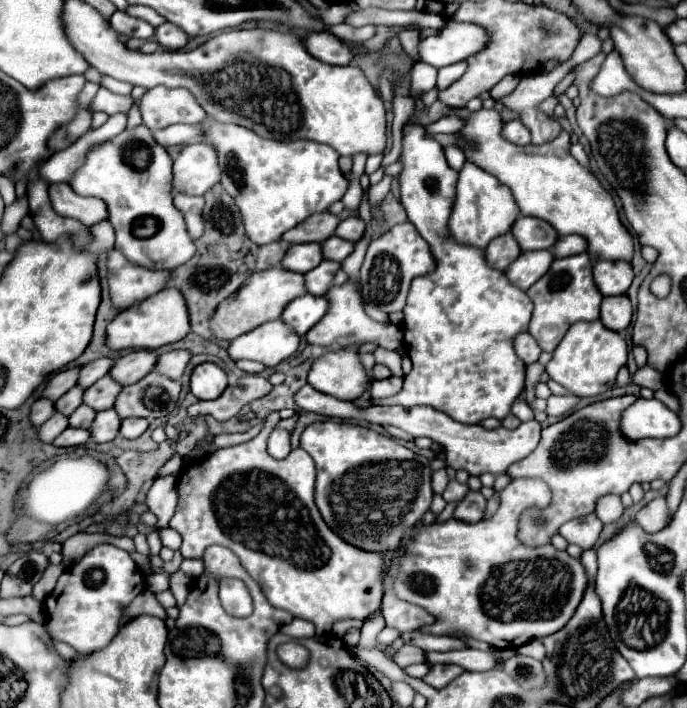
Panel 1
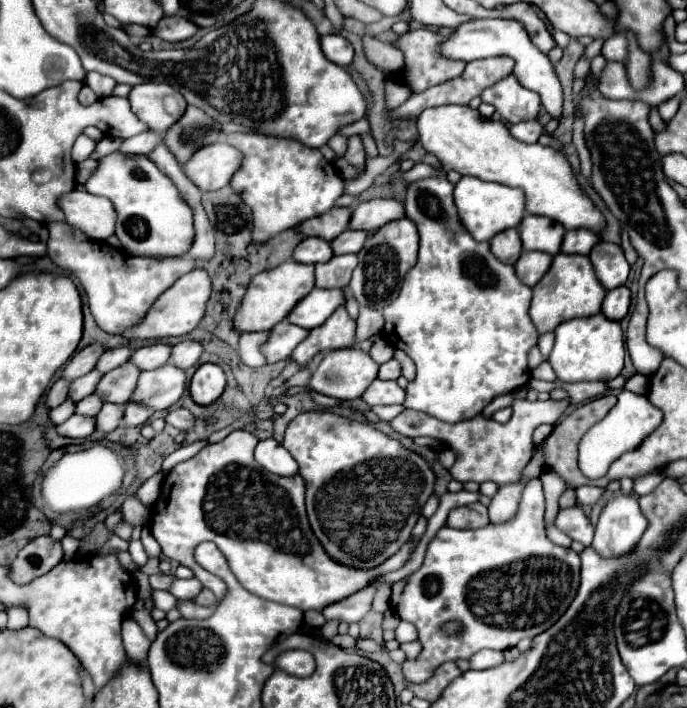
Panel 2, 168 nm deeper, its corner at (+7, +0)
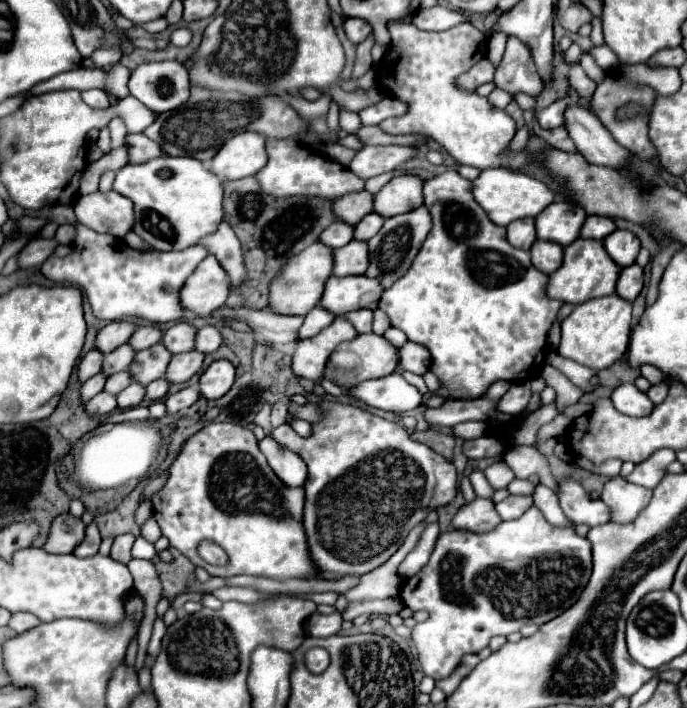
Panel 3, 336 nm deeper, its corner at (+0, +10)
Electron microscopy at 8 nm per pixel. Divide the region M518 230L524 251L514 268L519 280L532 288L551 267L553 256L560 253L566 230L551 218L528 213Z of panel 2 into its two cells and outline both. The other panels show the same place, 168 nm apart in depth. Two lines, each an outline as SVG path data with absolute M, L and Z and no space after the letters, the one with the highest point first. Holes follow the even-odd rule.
M526 214L518 227L523 250L543 251L558 255L565 236L565 227L551 218Z
M526 251L521 252L519 260L514 263L517 277L522 283L532 288L545 276L553 256L543 251Z

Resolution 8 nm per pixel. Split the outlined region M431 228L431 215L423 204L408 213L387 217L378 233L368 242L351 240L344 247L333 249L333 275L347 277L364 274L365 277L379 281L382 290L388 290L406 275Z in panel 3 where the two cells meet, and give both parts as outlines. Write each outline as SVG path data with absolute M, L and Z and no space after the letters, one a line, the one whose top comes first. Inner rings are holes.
M423 204L421 207L408 211L408 213L385 218L378 233L374 234L374 237L371 237L367 242L369 264L364 272L365 277L379 281L382 290L390 289L391 285L396 284L396 281L406 275L431 228L431 215Z
M351 240L344 247L333 249L333 275L363 275L369 264L369 247L365 241Z

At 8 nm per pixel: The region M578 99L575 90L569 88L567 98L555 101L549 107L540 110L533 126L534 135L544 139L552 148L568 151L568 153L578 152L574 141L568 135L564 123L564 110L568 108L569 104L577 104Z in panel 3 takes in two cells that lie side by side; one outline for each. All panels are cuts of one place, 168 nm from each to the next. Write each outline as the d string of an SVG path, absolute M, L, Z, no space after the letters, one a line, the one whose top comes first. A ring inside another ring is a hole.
M569 88L567 98L551 103L549 107L543 108L537 113L537 123L542 129L552 130L560 126L565 126L564 110L568 108L569 104L577 104L579 97L573 88Z
M535 119L533 133L535 136L538 136L544 139L544 141L548 142L552 148L557 148L561 151L568 151L568 153L578 152L578 149L576 149L574 141L570 139L570 136L568 135L568 131L565 126L553 128L552 130L542 129Z

